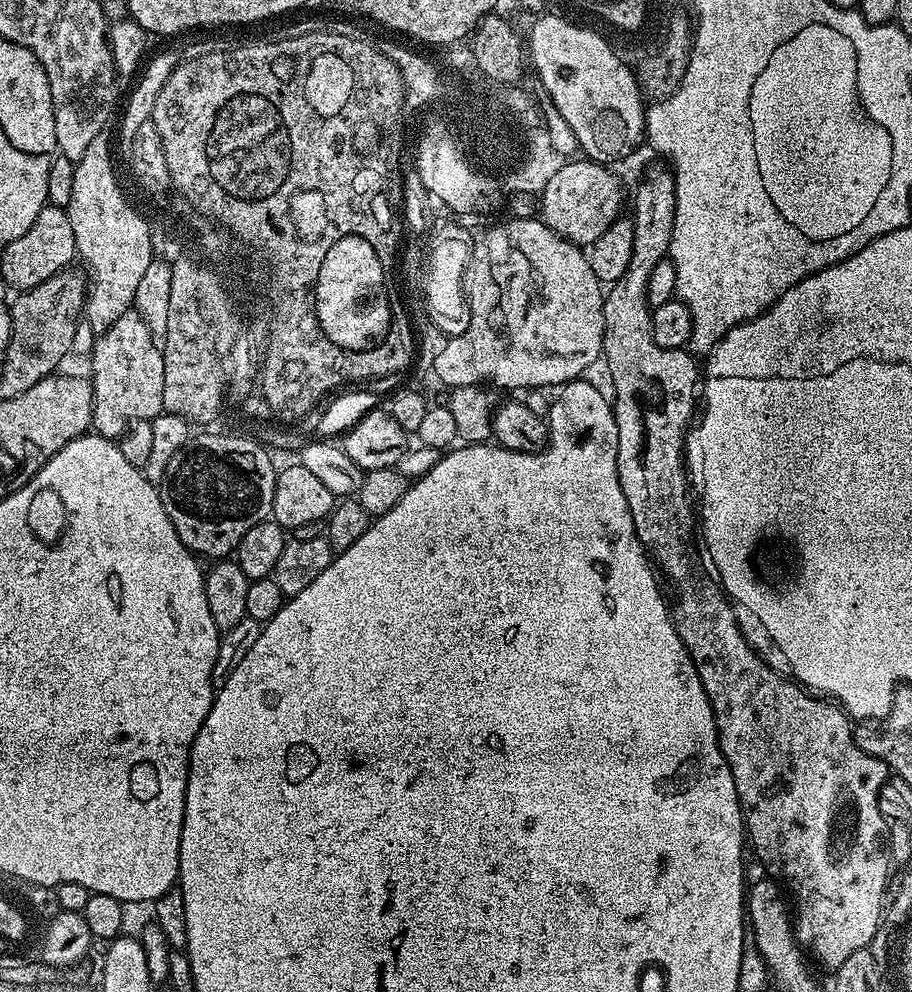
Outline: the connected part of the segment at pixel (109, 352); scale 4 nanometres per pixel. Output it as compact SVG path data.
M129 310L106 331L99 333L92 347L92 426L91 431L108 440L119 441L131 424L153 420L164 411L164 354L151 338L148 324L140 313Z

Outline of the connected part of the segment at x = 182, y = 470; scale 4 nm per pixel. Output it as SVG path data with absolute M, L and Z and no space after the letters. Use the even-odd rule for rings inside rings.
M193 435L178 450L178 454L170 458L170 466L166 466L164 483L159 485L162 506L178 538L197 557L224 558L235 553L238 542L242 542L242 534L246 534L250 526L258 526L258 522L269 519L272 515L278 468L277 465L272 465L273 453L260 441L248 436Z

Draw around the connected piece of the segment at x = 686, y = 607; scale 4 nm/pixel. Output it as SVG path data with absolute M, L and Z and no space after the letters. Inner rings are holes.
M663 167L646 169L644 177L640 180L640 185L636 188L636 197L633 200L631 197L630 208L632 204L632 213L630 213L630 219L634 226L634 250L630 254L630 266L626 270L626 274L622 274L622 278L618 278L615 284L607 289L604 297L604 350L602 360L603 363L608 363L608 376L612 379L613 390L616 391L616 396L614 395L614 411L616 413L616 425L618 426L618 482L622 486L622 494L626 494L626 502L630 506L630 514L634 518L634 530L649 557L655 561L658 568L658 563L660 563L661 569L659 568L659 571L661 573L664 571L669 576L669 581L682 580L684 582L685 596L677 592L674 596L674 607L671 609L672 621L676 624L678 634L698 670L698 678L708 695L708 701L712 707L714 722L716 723L716 737L720 743L722 754L734 774L734 786L738 790L740 808L744 811L744 827L747 839L750 841L751 851L753 848L756 851L757 858L764 863L764 868L768 871L765 873L779 881L790 893L790 900L794 905L796 943L813 961L816 959L822 967L835 970L842 966L842 962L846 962L846 958L850 958L850 954L854 954L854 950L869 947L873 943L871 940L875 938L876 931L882 928L883 896L885 887L889 883L890 871L888 872L887 862L880 857L880 831L885 831L886 828L880 813L880 791L884 781L889 779L890 773L888 767L881 760L866 754L856 745L852 737L853 721L843 708L821 698L819 695L809 694L795 679L789 678L771 668L767 659L763 655L760 657L748 645L748 640L744 637L739 622L736 621L737 609L733 607L723 591L715 583L712 583L713 585L696 584L695 579L693 579L692 556L688 553L688 543L692 540L692 532L694 536L694 496L690 491L690 477L684 463L684 437L688 435L689 427L694 420L694 413L698 408L698 385L702 380L702 372L698 367L697 357L691 351L684 348L663 348L658 346L658 342L654 342L652 309L648 306L650 274L654 270L654 266L658 266L658 262L662 262L667 257L668 247L674 234L676 177L672 175L671 167Z

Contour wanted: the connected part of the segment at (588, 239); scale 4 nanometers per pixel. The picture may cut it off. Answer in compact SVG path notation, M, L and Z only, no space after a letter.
M572 158L546 182L538 196L538 216L571 244L587 246L594 242L616 220L621 219L620 207L625 207L624 188L611 167L587 158Z

